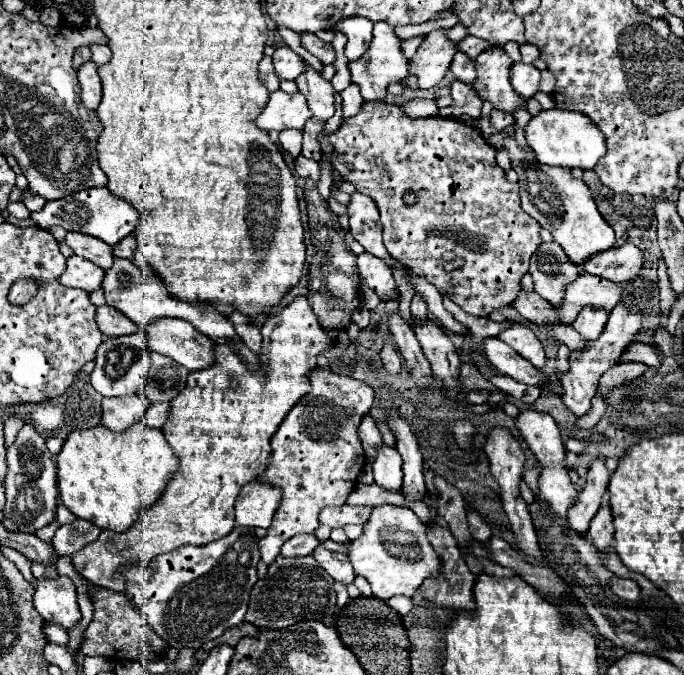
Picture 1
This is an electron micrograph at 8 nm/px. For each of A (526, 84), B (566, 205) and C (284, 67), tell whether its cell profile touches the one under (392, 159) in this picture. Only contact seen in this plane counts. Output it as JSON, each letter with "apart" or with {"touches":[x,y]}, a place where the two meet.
{"A":"apart","B":{"touches":[526,210]},"C":"apart"}

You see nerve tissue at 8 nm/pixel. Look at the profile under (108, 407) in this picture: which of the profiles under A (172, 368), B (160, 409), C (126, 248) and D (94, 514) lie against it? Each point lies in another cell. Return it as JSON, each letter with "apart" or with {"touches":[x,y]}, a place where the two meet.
{"A":{"touches":[145,397]},"B":{"touches":[145,411]},"C":"apart","D":{"touches":[122,430]}}

